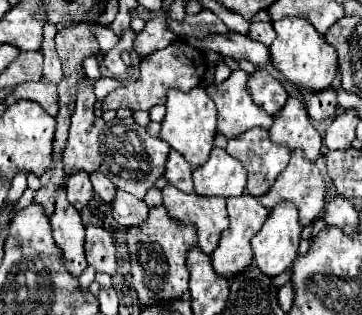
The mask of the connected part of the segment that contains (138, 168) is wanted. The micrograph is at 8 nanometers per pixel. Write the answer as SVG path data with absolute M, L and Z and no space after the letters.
M84 77L76 85L76 107L72 113L72 123L68 131L68 143L62 153L64 159L64 173L70 177L76 171L104 173L120 191L132 193L138 199L144 199L148 189L156 183L156 179L164 173L164 165L170 153L170 147L166 141L160 141L158 137L150 137L144 127L136 125L132 117L128 119L114 119L106 123L104 119L94 115L94 105L88 101L94 101L94 81Z

